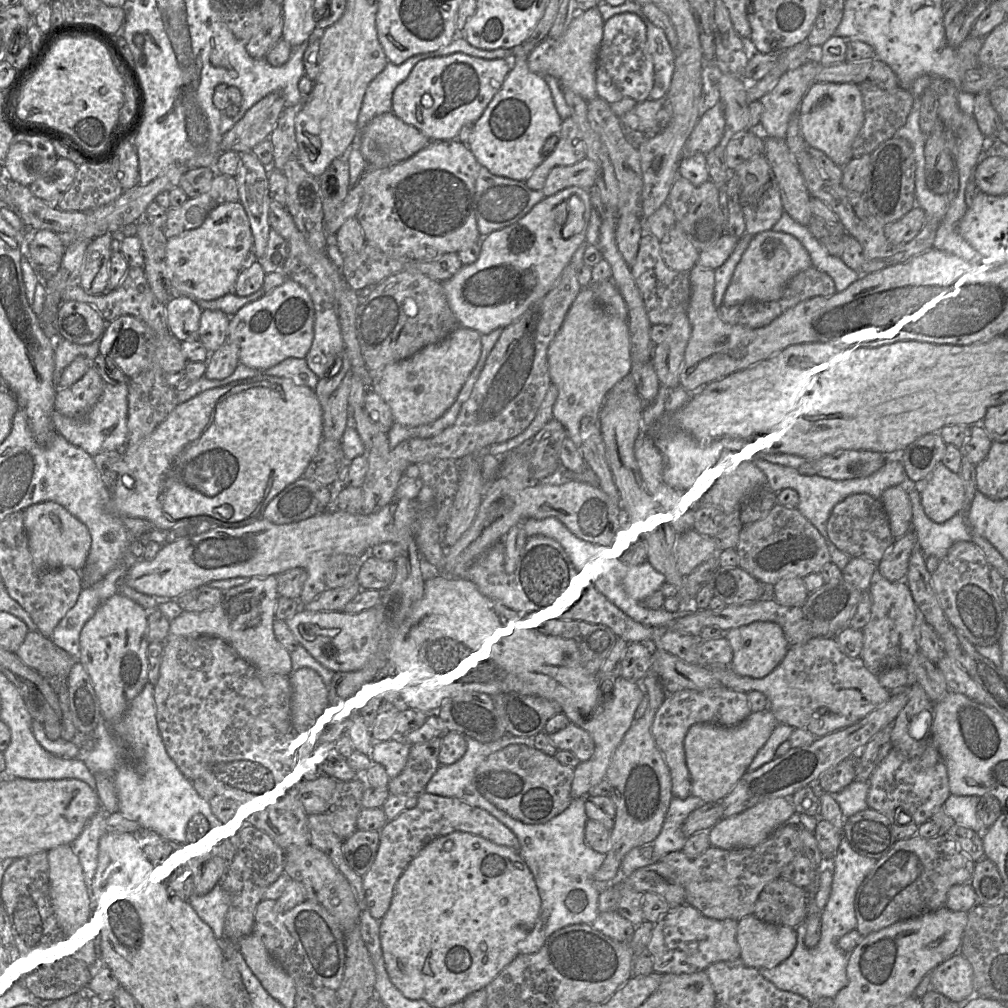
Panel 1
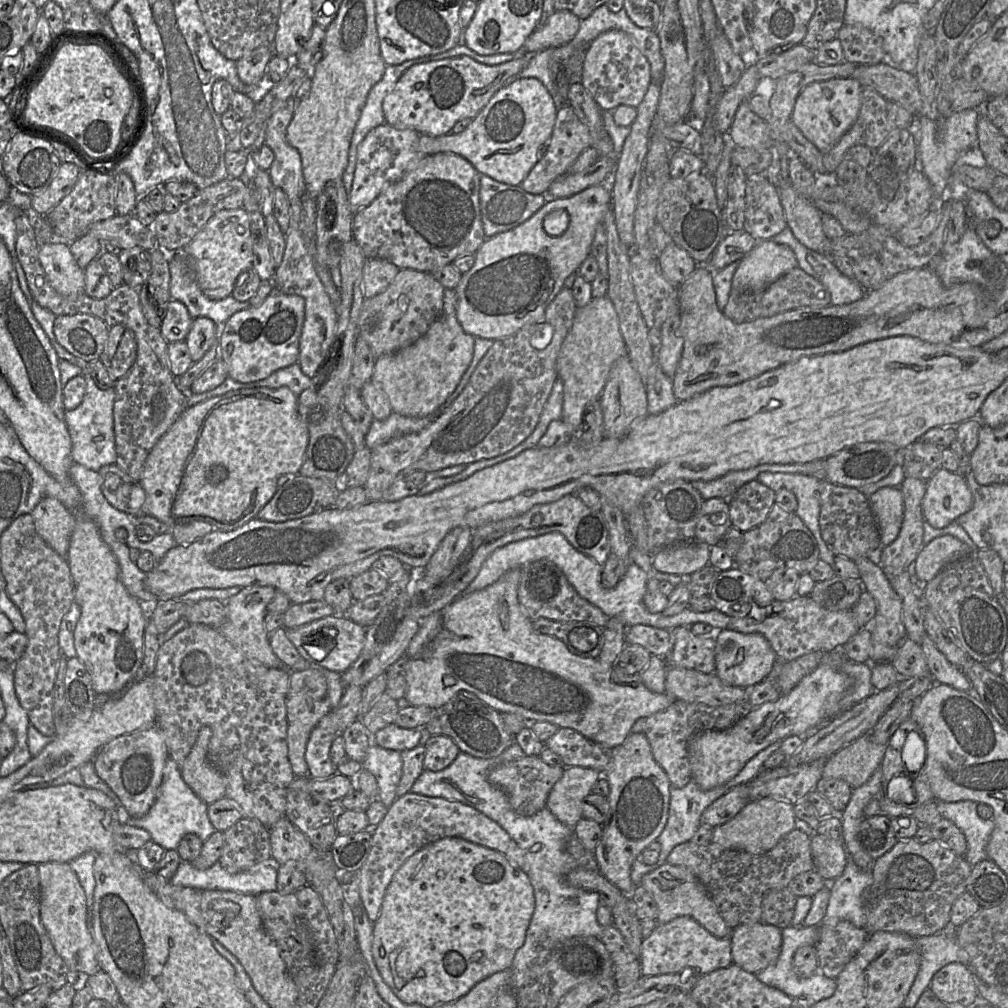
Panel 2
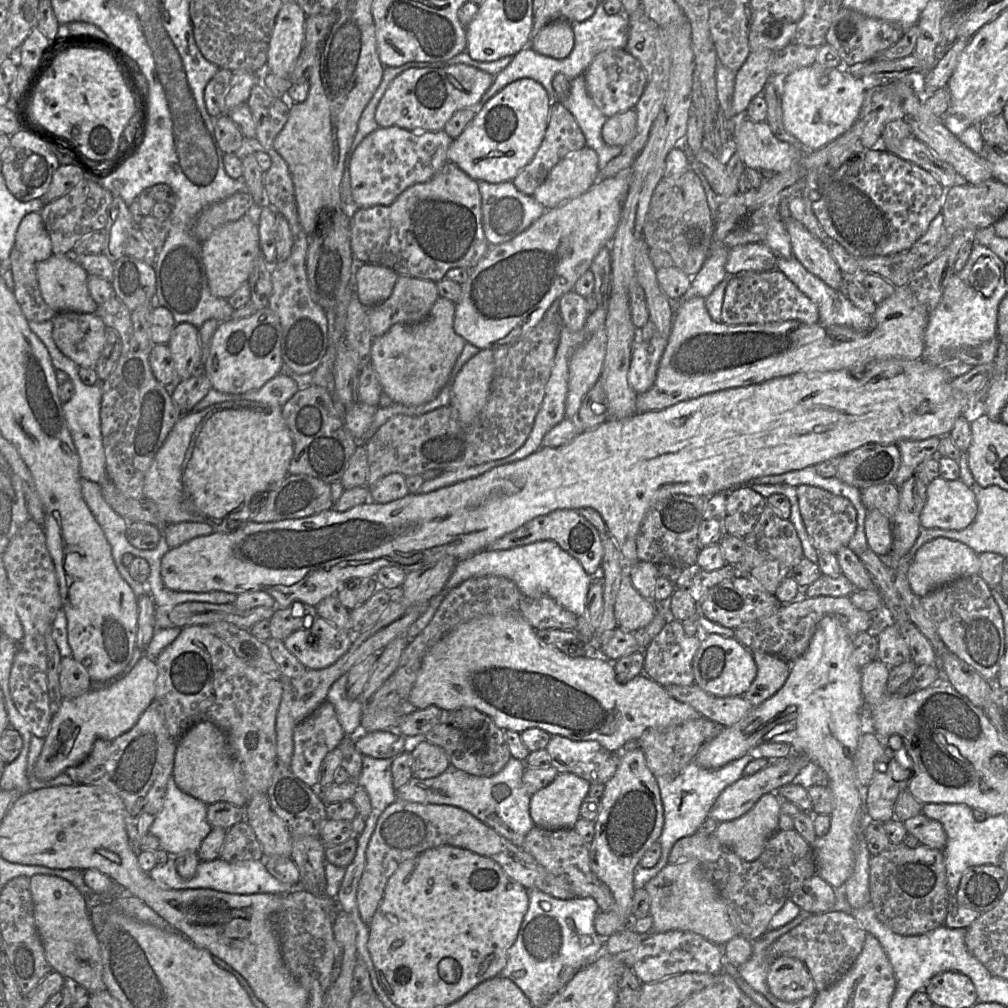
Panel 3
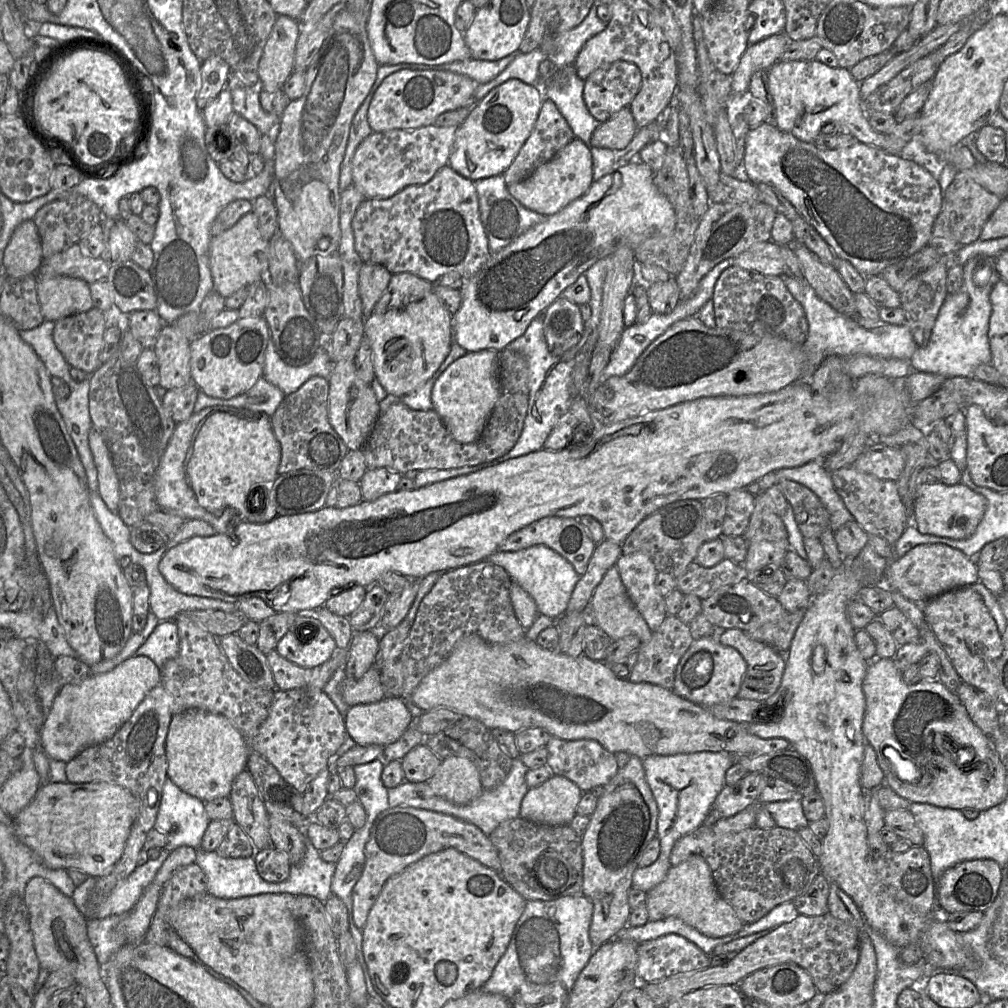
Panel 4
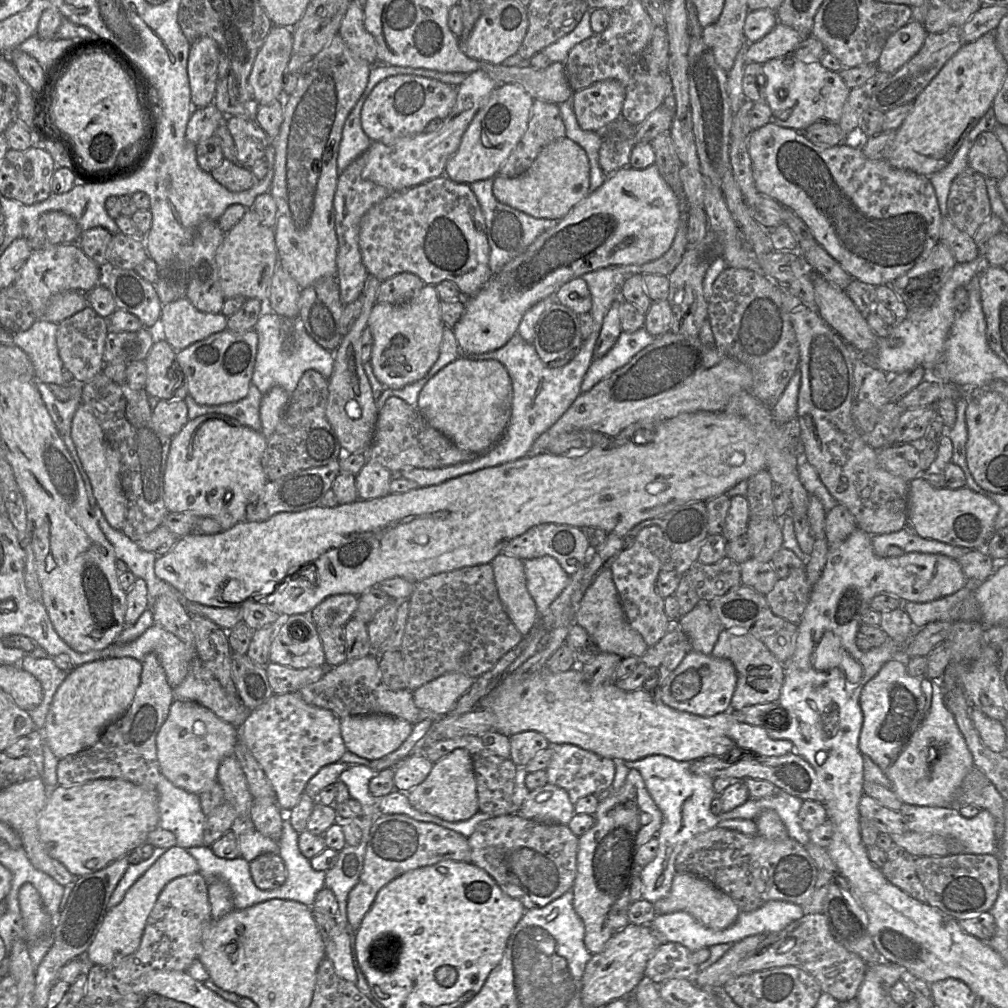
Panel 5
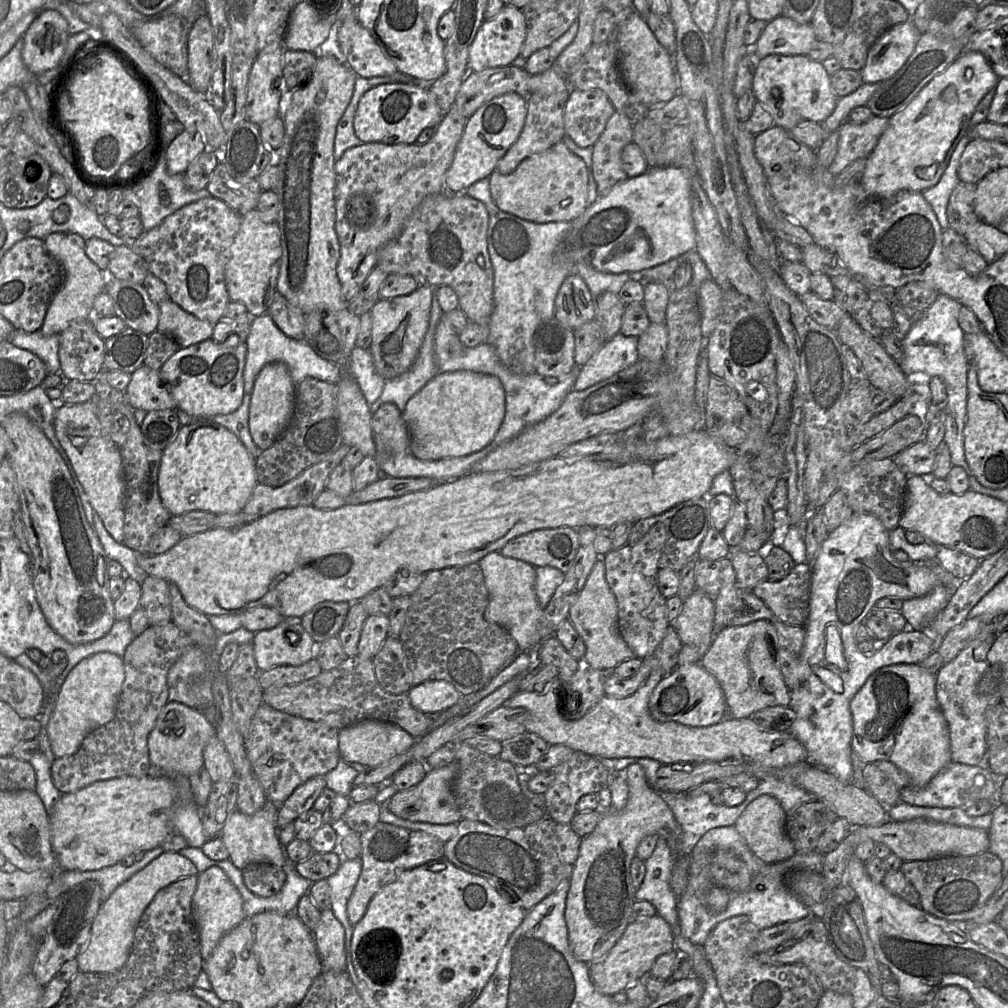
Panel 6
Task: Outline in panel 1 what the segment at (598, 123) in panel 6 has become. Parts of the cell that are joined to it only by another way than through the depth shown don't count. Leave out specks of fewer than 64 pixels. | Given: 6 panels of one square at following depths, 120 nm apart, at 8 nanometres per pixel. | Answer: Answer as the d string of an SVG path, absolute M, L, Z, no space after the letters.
M620 13L605 21L595 79L598 97L609 104L624 98L632 98L637 103L649 99L654 84L654 65L648 49L646 25L638 15Z

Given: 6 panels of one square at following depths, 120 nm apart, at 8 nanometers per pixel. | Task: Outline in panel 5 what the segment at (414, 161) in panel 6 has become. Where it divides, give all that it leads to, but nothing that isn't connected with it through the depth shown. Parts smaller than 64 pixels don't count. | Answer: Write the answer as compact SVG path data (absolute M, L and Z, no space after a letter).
M364 156L357 157L344 171L338 175L333 208L335 214L335 232L338 241L336 256L337 280L340 289L340 299L347 305L362 294L369 274L362 262L359 249L360 222L364 214L376 203L387 198L391 193L382 186L361 177L364 167Z

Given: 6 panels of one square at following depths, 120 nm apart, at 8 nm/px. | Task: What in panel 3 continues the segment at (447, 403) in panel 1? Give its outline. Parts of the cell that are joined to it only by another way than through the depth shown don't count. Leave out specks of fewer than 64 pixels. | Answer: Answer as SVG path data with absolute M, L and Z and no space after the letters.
M438 297L428 317L414 325L395 324L384 335L373 338L370 362L381 385L382 392L393 403L405 406L417 406L433 400L447 384L457 358L466 341L453 328L456 303Z

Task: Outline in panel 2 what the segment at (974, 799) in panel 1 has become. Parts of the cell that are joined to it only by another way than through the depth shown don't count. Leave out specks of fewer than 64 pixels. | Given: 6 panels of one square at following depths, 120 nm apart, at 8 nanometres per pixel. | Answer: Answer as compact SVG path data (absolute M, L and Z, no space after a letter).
M972 800L937 801L941 816L952 821L965 835L967 849L964 858L972 867L988 859L986 847L995 825L993 819L984 820L978 815L977 804Z

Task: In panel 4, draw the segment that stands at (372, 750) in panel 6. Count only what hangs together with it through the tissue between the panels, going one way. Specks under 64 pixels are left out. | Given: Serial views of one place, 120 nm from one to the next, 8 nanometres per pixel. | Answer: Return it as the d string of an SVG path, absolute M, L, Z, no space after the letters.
M402 697L351 706L344 716L345 729L357 745L387 746L397 741L412 724L413 717Z

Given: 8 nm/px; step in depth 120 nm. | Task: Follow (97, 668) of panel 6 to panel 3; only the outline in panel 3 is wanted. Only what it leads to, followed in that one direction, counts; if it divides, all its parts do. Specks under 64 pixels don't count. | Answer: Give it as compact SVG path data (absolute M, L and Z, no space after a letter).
M143 655L125 676L117 676L103 682L92 682L92 688L85 694L74 699L63 698L59 710L52 716L49 733L44 738L42 751L33 770L34 776L42 781L51 780L64 773L66 768L78 766L84 761L96 740L115 739L129 731L155 699L157 678L158 668L155 659Z

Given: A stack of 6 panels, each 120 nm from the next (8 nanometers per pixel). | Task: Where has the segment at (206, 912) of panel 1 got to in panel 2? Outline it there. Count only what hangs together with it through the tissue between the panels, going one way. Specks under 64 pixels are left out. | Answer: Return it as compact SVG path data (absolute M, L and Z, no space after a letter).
M182 860L169 882L175 886L235 891L257 896L262 892L277 890L277 875L277 865L274 862L258 864L241 872L230 872L219 862L201 870L191 862Z

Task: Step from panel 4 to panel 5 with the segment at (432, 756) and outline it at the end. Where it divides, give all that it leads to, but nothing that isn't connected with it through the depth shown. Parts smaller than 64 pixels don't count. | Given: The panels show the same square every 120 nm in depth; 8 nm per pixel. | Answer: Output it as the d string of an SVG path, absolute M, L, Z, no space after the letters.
M411 753L393 768L395 790L409 792L426 779L433 764L423 753Z

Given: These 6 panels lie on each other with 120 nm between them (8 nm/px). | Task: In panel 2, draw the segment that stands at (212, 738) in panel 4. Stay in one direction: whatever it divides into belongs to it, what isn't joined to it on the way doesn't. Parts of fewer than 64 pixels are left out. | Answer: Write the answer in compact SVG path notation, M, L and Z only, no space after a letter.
M201 728L194 746L180 766L185 783L207 805L226 796L225 779L208 760L211 736L211 728Z

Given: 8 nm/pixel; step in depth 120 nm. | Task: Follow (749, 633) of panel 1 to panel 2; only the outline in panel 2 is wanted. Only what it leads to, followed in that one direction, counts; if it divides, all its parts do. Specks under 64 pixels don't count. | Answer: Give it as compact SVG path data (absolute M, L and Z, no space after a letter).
M731 629L717 630L715 633L715 674L726 684L749 691L763 681L778 660L768 640L760 633L744 634Z

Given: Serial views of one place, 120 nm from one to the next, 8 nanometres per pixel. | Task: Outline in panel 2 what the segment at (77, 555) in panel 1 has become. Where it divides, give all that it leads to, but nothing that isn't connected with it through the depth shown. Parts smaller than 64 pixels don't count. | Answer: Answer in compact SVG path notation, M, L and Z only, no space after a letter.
M43 497L30 512L39 536L61 557L66 558L77 514L58 499Z

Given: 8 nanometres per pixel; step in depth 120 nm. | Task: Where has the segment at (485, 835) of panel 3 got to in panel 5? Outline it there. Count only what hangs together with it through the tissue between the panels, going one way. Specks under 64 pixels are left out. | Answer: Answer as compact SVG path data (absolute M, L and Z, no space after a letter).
M381 814L370 829L359 881L348 894L347 918L352 929L357 932L378 892L390 881L410 870L442 860L470 863L468 838L448 828L417 821L404 814Z

